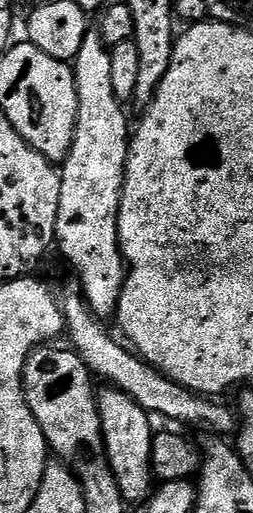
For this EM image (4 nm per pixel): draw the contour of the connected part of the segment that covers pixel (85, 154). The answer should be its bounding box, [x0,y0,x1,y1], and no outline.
[55,29,131,321]

